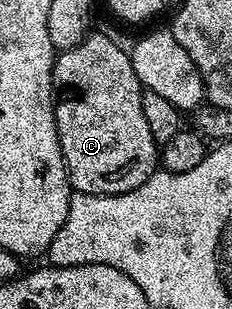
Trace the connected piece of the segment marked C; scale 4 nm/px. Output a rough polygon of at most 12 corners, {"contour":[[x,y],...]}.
{"contour":[[56,54],[70,186],[117,197],[158,168],[130,54]]}

